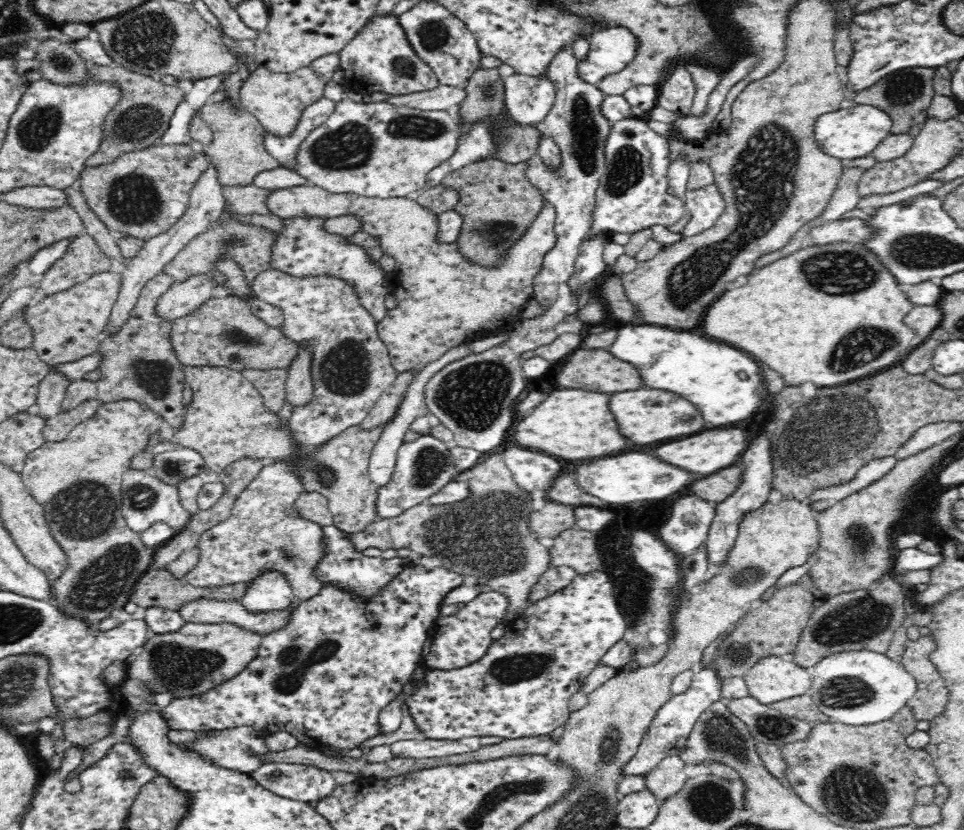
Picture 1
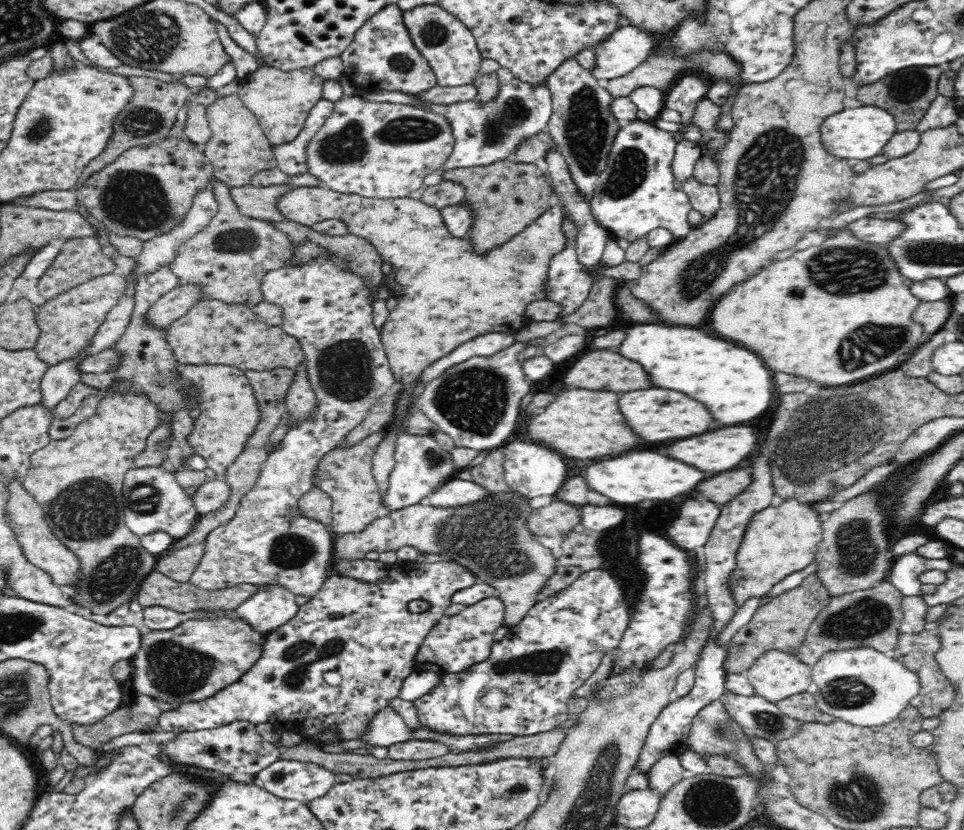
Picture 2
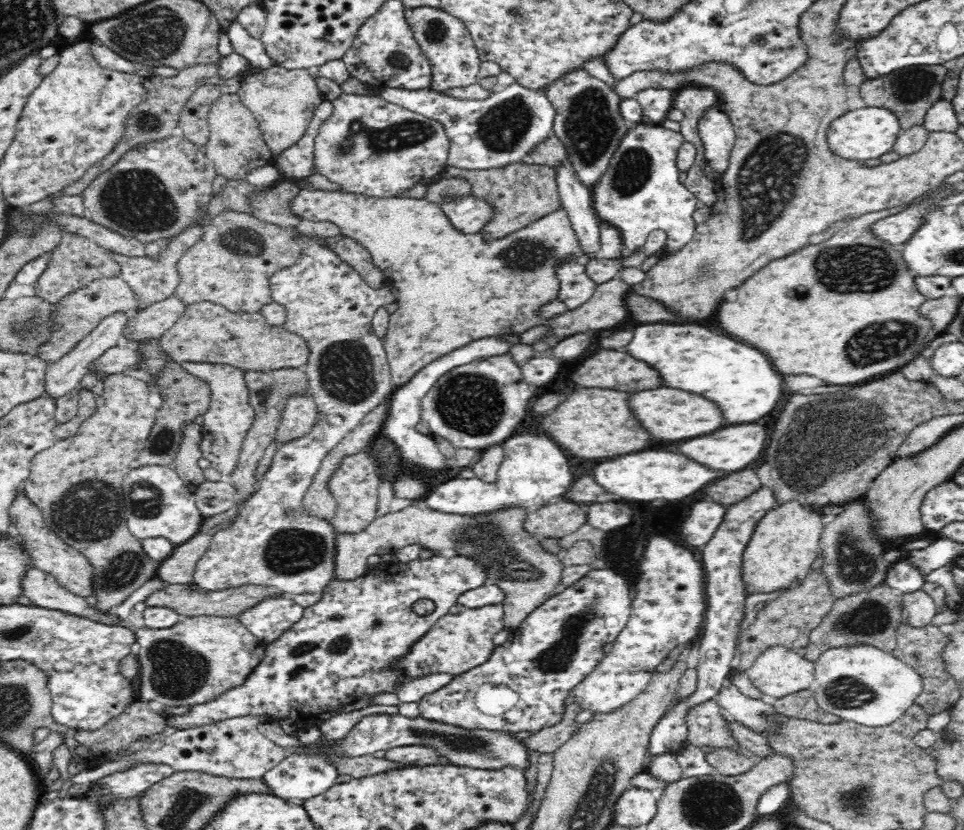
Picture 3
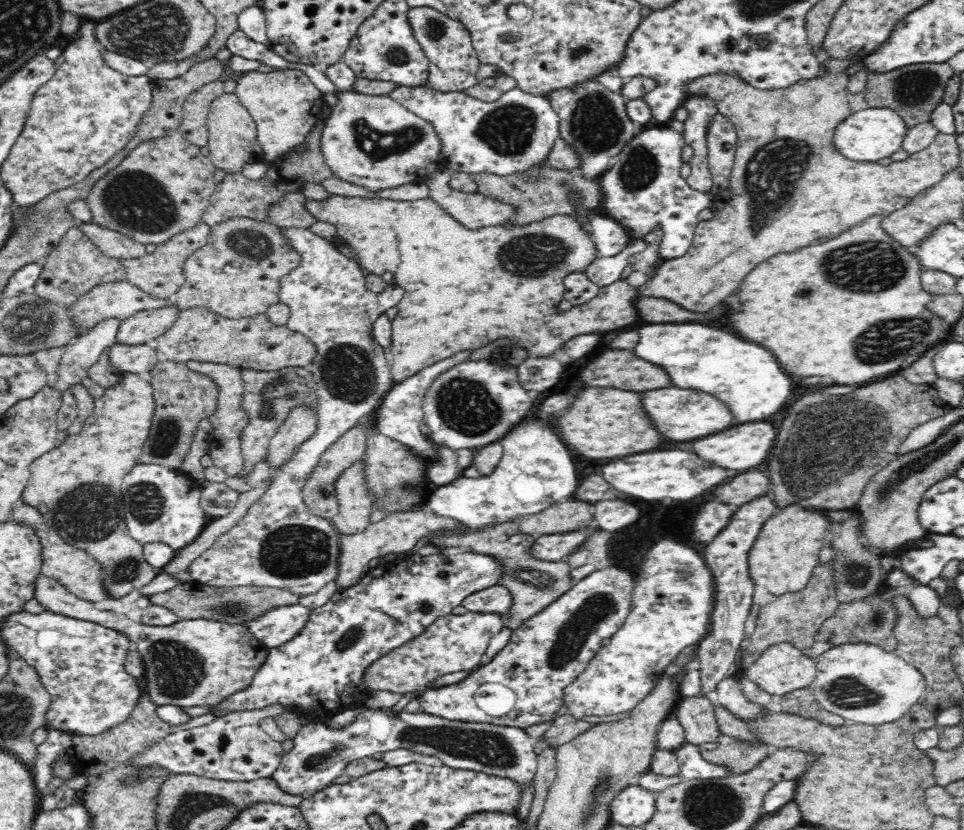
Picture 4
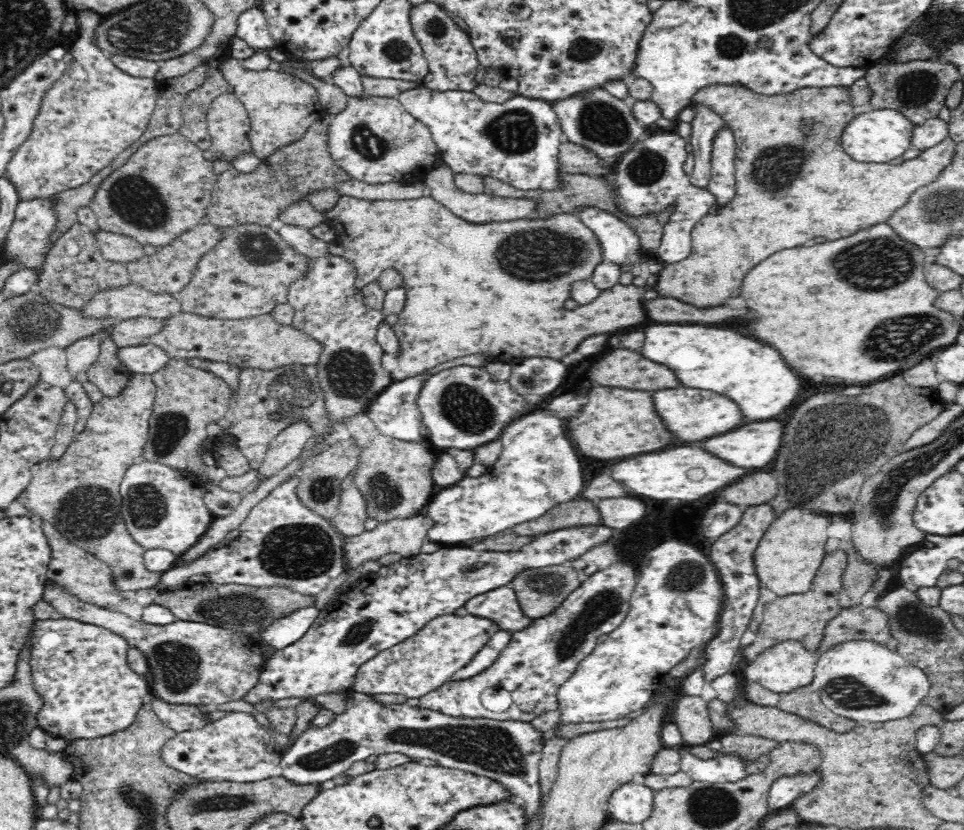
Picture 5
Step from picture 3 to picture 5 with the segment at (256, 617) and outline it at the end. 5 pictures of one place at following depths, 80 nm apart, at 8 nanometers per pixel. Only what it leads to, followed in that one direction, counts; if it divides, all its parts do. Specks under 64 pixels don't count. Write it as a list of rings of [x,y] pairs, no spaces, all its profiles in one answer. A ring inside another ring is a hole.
[[[308,606],[287,617],[276,619],[261,632],[261,639],[276,649],[286,648],[300,640],[309,631],[320,611],[316,606]]]

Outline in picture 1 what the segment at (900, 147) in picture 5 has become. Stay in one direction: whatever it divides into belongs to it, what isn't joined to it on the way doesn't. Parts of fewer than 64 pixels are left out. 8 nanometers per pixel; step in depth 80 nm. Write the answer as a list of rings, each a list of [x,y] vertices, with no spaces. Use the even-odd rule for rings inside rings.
[[[855,105],[852,108],[840,108],[819,116],[814,125],[815,139],[818,146],[827,155],[835,156],[844,162],[868,156],[891,134],[893,122],[891,116],[881,107]]]

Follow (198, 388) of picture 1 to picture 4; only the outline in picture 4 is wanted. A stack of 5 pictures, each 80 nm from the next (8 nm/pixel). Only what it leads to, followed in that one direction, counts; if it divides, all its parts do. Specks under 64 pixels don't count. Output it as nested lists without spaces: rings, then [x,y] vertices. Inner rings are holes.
[[[188,361],[187,366],[194,372],[210,376],[210,379],[214,380],[214,383],[219,386],[220,392],[217,398],[217,411],[209,416],[209,420],[212,426],[214,426],[214,432],[209,436],[209,455],[213,458],[213,465],[222,468],[228,476],[240,476],[245,467],[240,446],[240,432],[247,424],[246,413],[240,407],[242,394],[244,394],[241,370],[229,364],[212,362]]]

